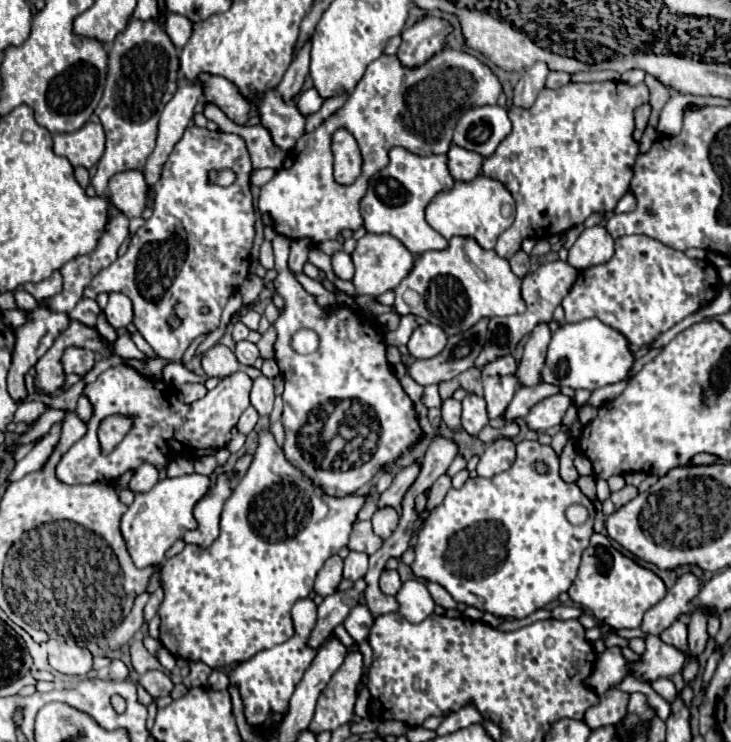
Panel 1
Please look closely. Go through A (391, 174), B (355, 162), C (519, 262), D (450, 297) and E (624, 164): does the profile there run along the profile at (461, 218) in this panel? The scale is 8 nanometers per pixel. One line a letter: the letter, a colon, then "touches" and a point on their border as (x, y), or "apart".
A: touches (427, 206)
B: apart
C: apart
D: touches (473, 239)
E: touches (513, 199)

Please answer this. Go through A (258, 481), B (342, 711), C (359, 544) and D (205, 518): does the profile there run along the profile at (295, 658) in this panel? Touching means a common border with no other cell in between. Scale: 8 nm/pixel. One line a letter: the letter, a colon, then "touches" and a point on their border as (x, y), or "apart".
A: touches (276, 643)
B: apart
C: apart
D: apart

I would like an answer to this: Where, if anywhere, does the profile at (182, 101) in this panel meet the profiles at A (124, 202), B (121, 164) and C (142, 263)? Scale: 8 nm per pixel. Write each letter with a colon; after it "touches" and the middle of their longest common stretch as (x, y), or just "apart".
A: touches (145, 180)
B: touches (157, 128)
C: touches (169, 155)

